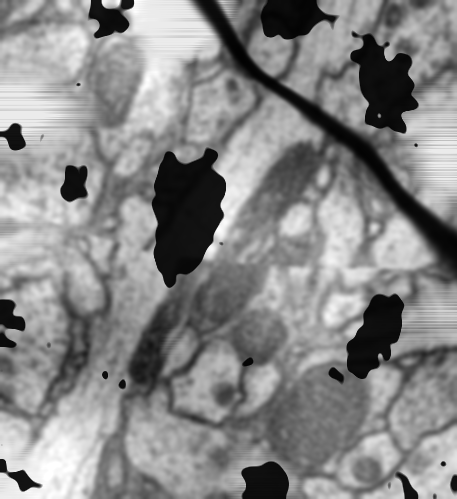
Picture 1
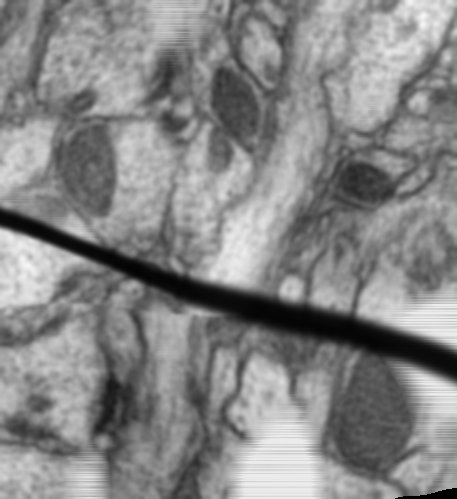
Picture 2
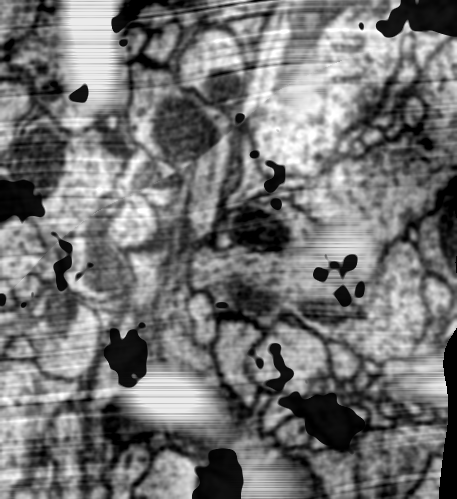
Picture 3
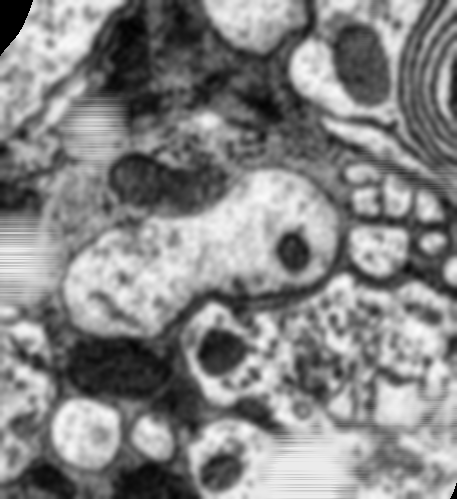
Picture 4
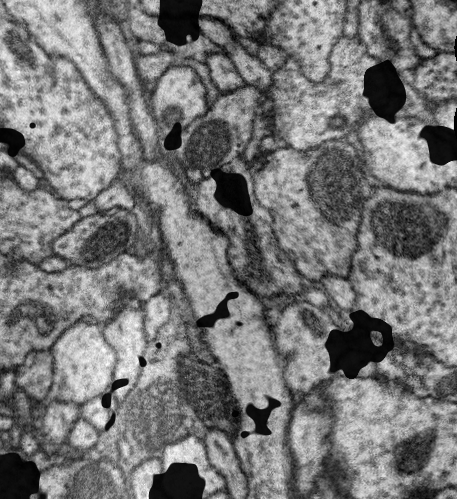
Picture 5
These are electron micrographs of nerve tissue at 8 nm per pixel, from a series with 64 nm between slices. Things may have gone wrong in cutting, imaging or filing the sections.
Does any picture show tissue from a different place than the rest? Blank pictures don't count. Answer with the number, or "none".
4

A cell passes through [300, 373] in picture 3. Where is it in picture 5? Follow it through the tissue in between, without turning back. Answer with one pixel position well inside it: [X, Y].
[83, 364]

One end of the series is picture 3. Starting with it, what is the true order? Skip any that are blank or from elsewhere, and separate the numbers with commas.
3, 5, 2, 1

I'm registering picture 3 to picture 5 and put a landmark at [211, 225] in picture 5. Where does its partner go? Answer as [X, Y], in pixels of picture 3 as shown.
[137, 235]

